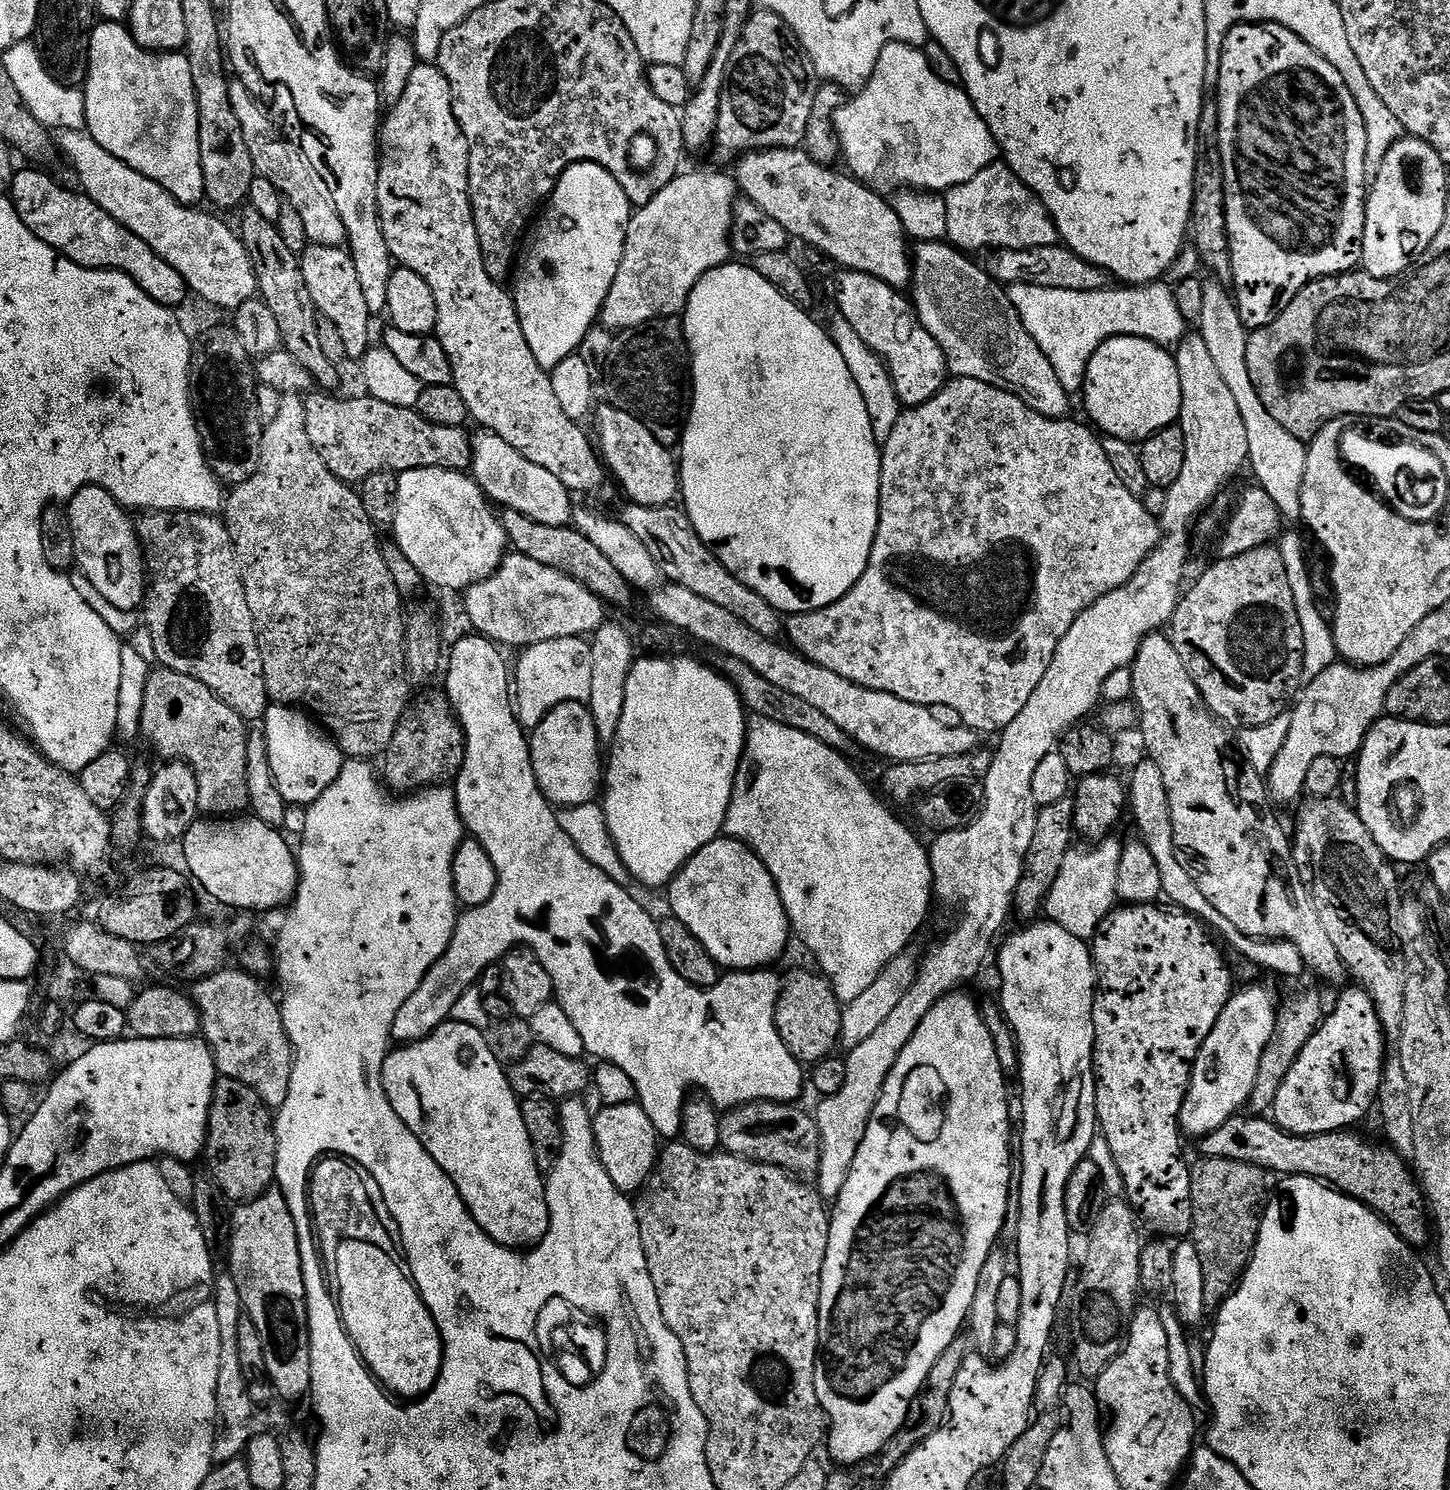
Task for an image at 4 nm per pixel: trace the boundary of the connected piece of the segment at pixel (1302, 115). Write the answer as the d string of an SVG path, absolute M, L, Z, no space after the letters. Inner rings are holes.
M1238 24L1230 30L1230 34L1226 34L1224 45L1222 46L1220 74L1216 77L1214 97L1218 108L1218 146L1221 148L1221 168L1224 171L1225 178L1226 230L1228 231L1229 253L1232 256L1233 266L1233 280L1231 287L1234 289L1236 309L1242 318L1244 327L1249 330L1255 330L1262 326L1270 326L1270 322L1274 322L1274 318L1278 318L1278 314L1282 314L1282 310L1286 310L1286 306L1290 306L1290 302L1294 302L1296 295L1299 294L1299 292L1310 282L1321 280L1327 276L1340 276L1343 272L1351 272L1361 267L1364 258L1366 206L1368 205L1368 194L1370 191L1368 185L1370 180L1370 170L1366 166L1366 126L1362 122L1362 110L1358 110L1358 102L1354 98L1354 94L1350 94L1350 90L1346 90L1346 82L1342 82L1342 74L1338 74L1338 70L1334 70L1334 66L1330 66L1330 62L1326 62L1326 58L1322 58L1322 54L1318 54L1309 46L1309 44L1302 42L1302 38L1298 34L1286 30L1281 24Z

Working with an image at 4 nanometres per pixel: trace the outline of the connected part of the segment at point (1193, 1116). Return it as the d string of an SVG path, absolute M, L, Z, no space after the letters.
M1260 984L1254 985L1253 988L1244 988L1241 992L1239 989L1228 999L1214 1030L1210 1030L1198 1058L1192 1064L1188 1093L1180 1111L1180 1131L1185 1137L1199 1138L1218 1130L1222 1122L1237 1115L1247 1105L1254 1090L1254 1078L1258 1078L1258 1062L1262 1062L1262 1050L1266 1042L1270 1042L1270 1034L1274 1034L1277 1007L1277 1001L1272 1001L1271 994Z

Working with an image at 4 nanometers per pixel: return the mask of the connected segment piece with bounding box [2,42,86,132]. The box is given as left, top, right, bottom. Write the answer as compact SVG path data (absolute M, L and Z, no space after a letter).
M25 42L8 48L2 54L2 62L6 66L6 74L14 81L14 86L20 88L24 105L35 112L39 120L44 122L49 130L81 131L86 125L86 102L80 88L68 88L59 84L44 67L44 59L35 43Z

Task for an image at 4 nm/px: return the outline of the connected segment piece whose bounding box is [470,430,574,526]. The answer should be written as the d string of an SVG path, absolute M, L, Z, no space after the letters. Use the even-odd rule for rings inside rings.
M484 430L477 433L472 442L470 472L489 501L510 510L518 510L518 514L526 514L526 518L534 518L534 522L542 526L569 526L573 523L573 493L566 486L562 486L562 482L558 482L554 474L522 458L522 454L518 454L518 450L510 446L510 442L502 442L502 438Z

